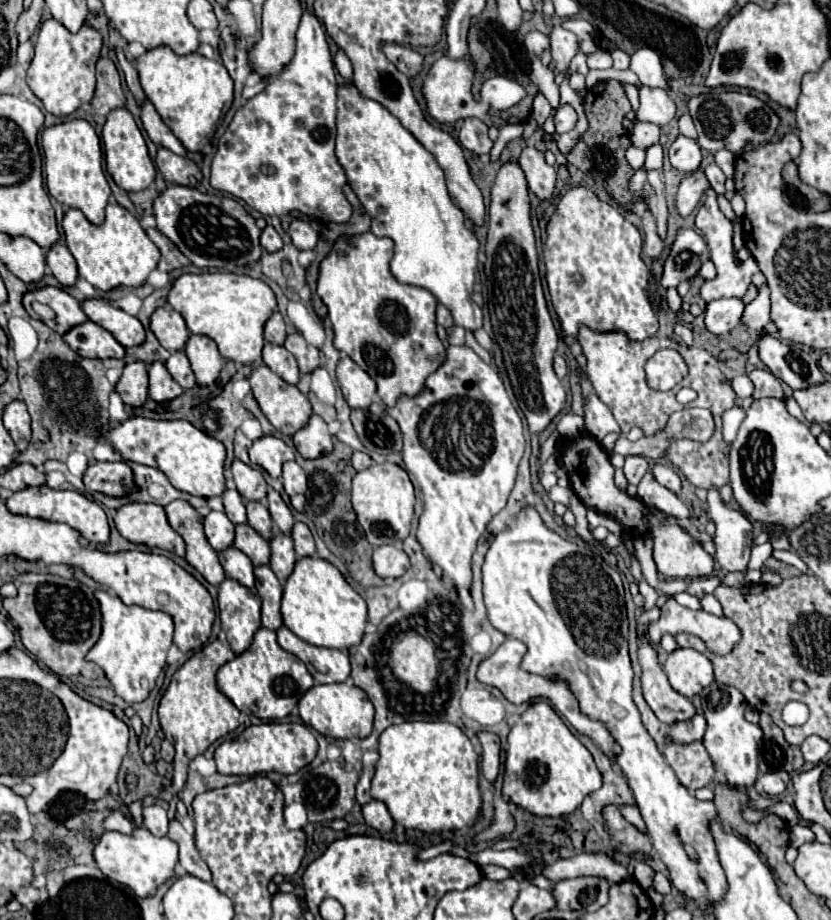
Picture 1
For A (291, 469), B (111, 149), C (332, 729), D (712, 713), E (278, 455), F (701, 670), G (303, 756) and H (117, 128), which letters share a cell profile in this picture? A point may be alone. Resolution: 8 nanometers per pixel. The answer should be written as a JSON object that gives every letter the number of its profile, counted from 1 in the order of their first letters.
{"A":1,"B":2,"C":3,"D":4,"E":5,"F":6,"G":7,"H":2}

